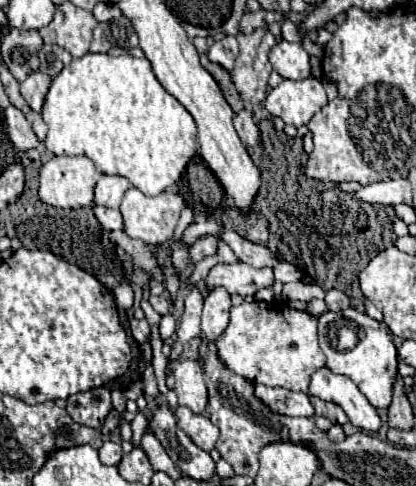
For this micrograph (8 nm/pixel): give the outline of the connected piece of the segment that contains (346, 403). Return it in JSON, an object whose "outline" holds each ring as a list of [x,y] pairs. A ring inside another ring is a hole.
{"outline":[[[328,367],[316,371],[310,379],[310,395],[336,403],[344,409],[350,423],[362,431],[376,433],[382,427],[378,411],[370,405],[370,401],[358,391],[358,387],[344,375],[332,375]]]}

